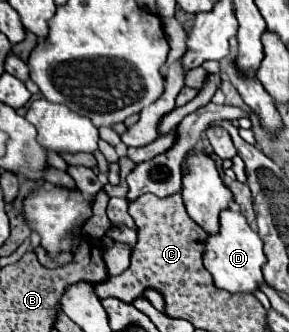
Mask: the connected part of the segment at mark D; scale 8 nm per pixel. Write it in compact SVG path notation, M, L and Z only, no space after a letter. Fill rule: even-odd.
M223 210L221 212L221 230L217 236L209 236L207 248L203 254L203 264L211 272L215 286L231 292L231 294L253 294L259 290L263 282L263 264L267 262L263 254L263 244L255 230L247 224L241 212Z

